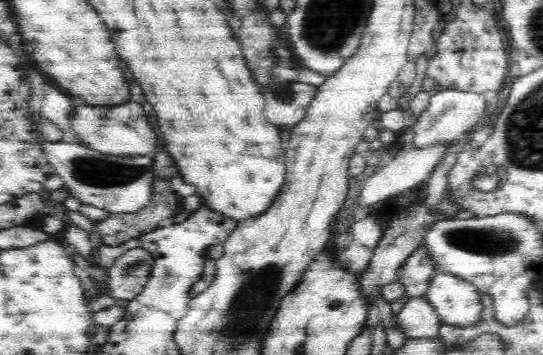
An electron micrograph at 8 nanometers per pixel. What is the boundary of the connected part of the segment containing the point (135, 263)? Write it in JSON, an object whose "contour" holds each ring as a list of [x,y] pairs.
{"contour":[[[141,247],[130,249],[117,257],[113,266],[107,269],[107,285],[111,293],[110,295],[115,299],[126,299],[128,301],[136,299],[142,293],[142,289],[144,289],[144,285],[146,285],[148,277],[150,277],[153,263],[154,258],[152,254]]]}

